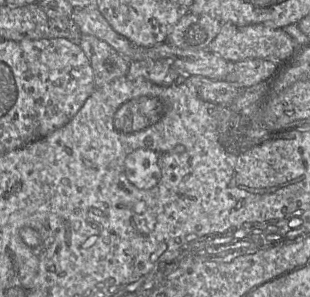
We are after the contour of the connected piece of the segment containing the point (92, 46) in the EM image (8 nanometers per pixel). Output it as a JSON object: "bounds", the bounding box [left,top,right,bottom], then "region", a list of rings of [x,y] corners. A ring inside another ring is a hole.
{"bounds":[79,35,130,88],"region":[[[82,35],[79,46],[90,62],[96,88],[127,75],[130,61],[105,41],[95,36]]]}

